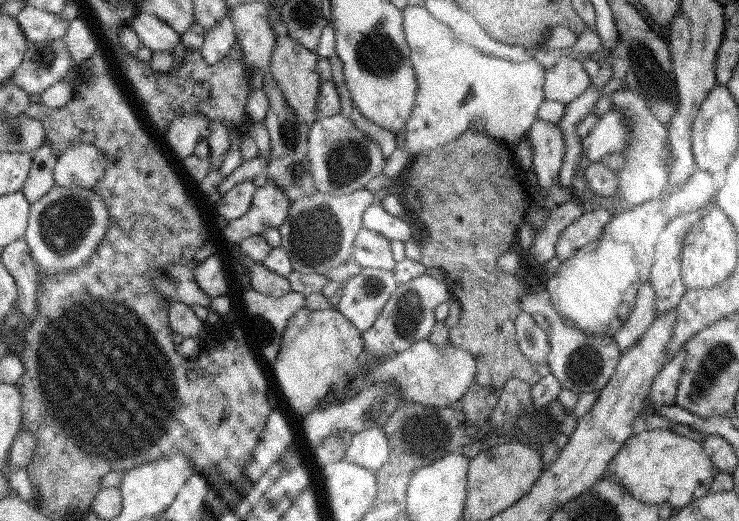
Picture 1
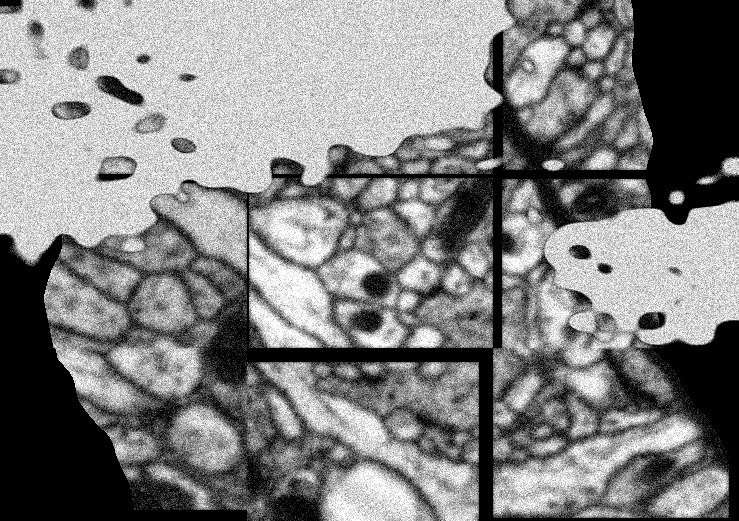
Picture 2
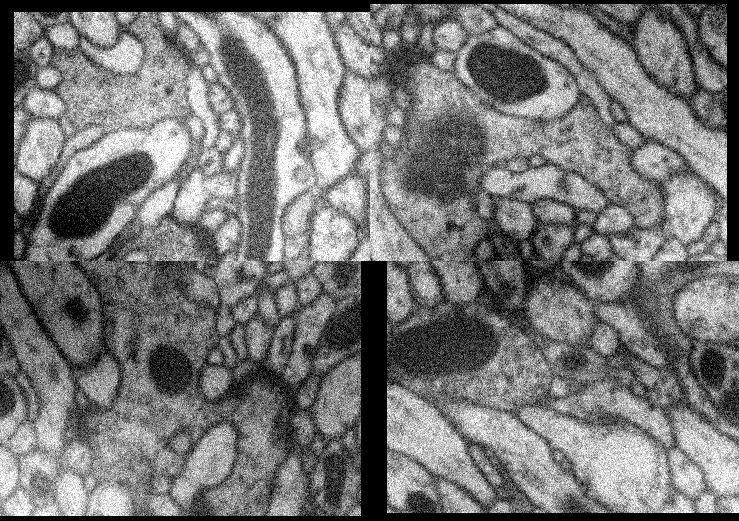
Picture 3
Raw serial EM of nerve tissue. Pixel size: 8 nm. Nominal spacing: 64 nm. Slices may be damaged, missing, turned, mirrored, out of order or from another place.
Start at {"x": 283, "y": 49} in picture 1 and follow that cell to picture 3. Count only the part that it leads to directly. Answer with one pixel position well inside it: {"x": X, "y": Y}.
{"x": 340, "y": 402}

